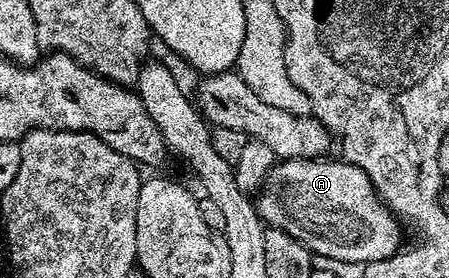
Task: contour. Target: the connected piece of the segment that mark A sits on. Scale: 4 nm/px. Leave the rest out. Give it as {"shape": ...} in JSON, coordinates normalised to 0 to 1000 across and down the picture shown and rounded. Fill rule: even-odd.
{"shape":[[[628,572],[597,626],[595,676],[621,683],[633,716],[644,705],[644,734],[661,734],[661,763],[670,748],[688,748],[688,763],[751,763],[759,734],[795,777],[795,791],[813,791],[831,835],[840,835],[840,921],[846,935],[878,921],[895,888],[893,820],[884,791],[855,748],[851,709],[844,701],[822,633],[795,594],[771,583],[766,572]]]}

